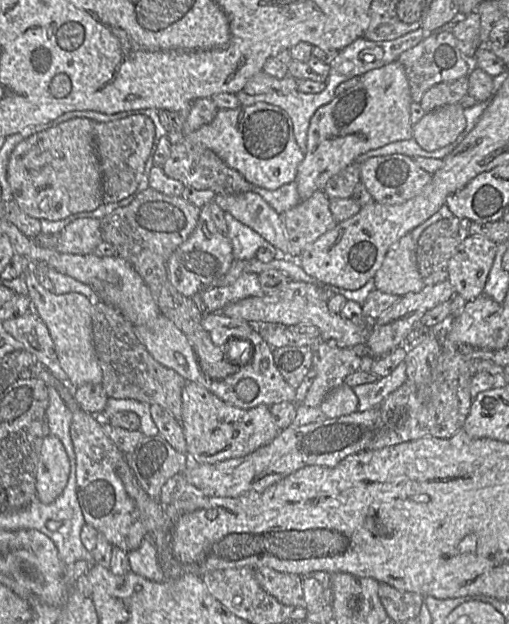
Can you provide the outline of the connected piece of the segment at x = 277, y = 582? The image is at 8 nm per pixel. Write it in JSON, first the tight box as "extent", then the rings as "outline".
{"extent":[254,567,304,606],"outline":[[[269,567],[254,569],[254,574],[263,589],[282,604],[304,606],[303,577],[301,575],[280,572]]]}

